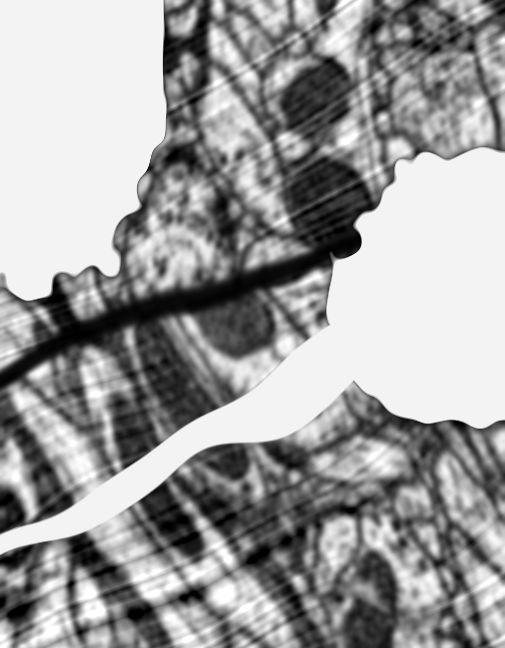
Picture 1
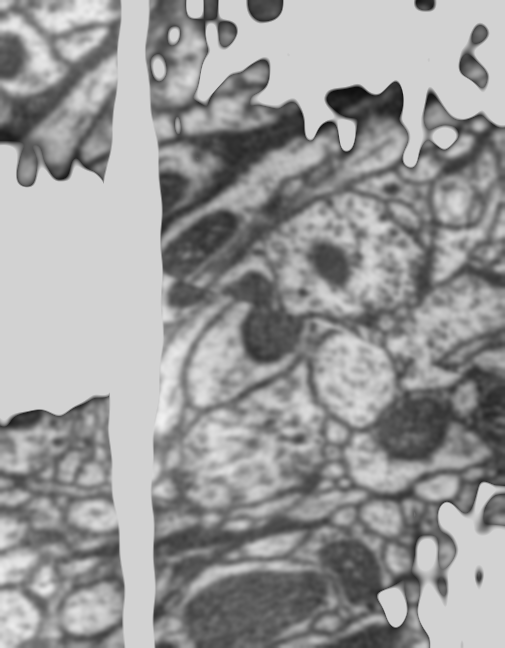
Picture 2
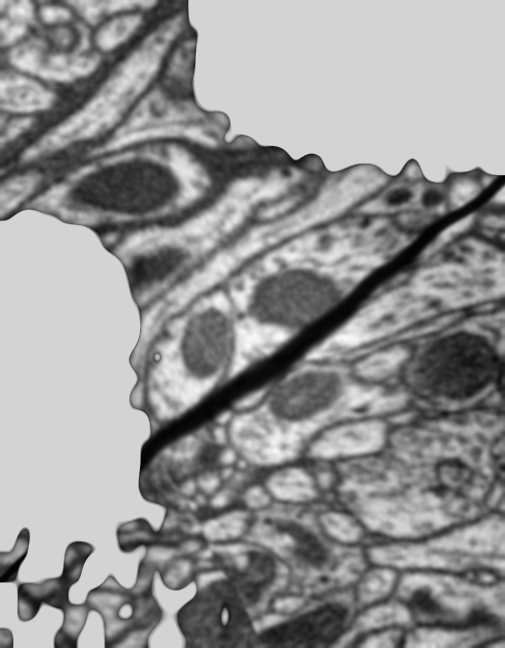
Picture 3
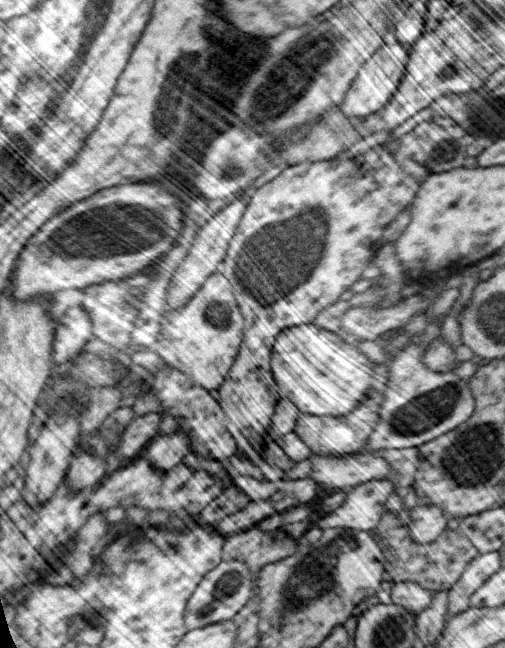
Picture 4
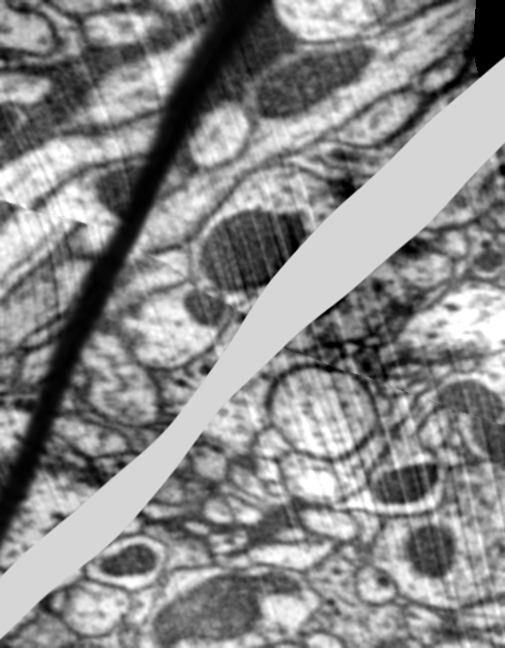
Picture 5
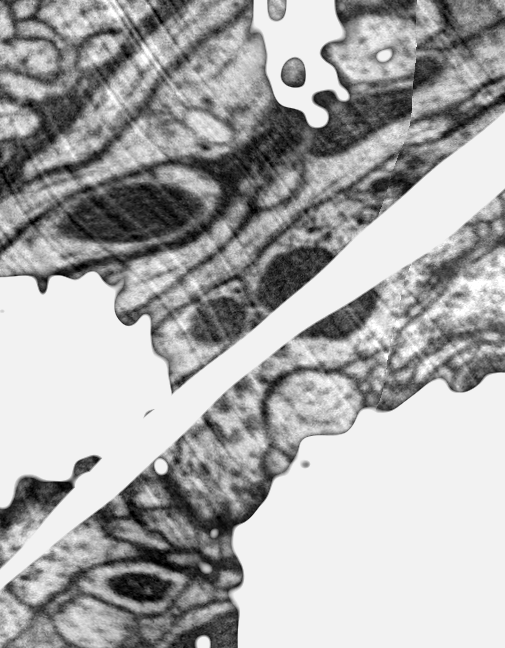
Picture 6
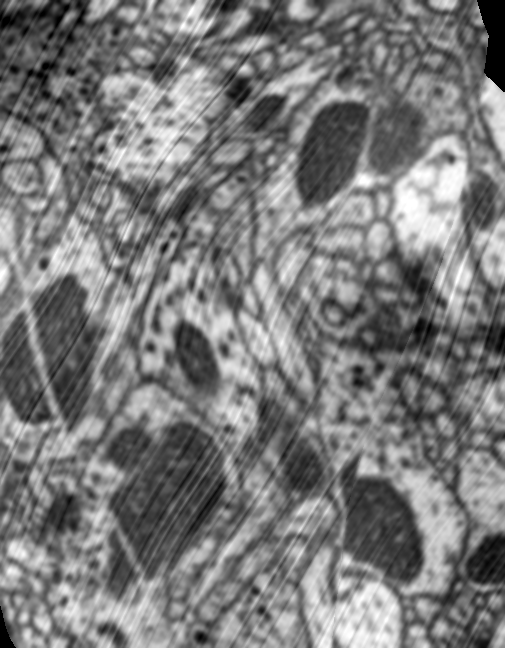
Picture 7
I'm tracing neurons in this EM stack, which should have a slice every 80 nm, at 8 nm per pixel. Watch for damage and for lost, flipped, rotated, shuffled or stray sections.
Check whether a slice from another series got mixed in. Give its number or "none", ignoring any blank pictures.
7

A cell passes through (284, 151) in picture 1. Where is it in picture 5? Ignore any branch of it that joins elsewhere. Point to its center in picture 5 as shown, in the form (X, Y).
(432, 434)

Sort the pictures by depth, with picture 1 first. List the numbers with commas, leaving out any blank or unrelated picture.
1, 2, 3, 6, 5, 4

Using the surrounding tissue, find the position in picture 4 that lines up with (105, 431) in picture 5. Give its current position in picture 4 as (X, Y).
(200, 479)

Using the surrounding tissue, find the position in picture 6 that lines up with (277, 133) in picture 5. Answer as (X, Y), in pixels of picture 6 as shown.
(331, 170)

